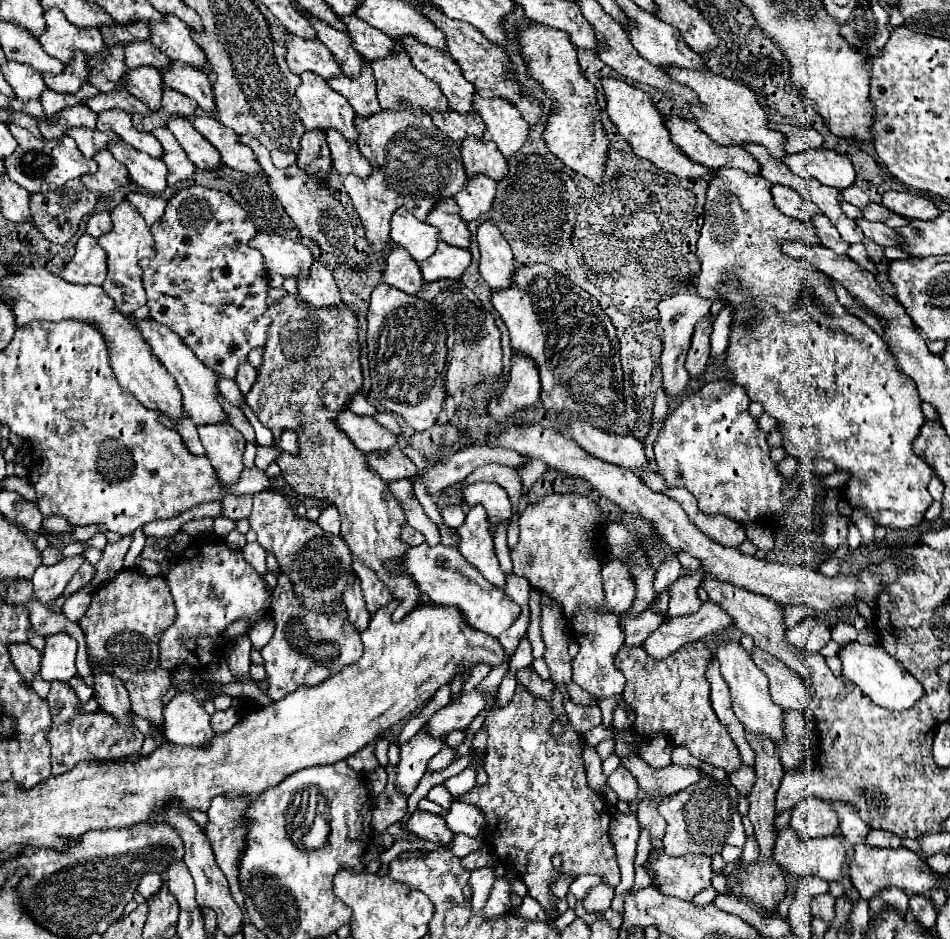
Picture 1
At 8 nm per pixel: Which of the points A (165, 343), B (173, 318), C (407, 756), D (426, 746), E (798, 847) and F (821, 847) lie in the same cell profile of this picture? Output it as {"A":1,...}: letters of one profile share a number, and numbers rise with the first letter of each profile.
{"A":1,"B":2,"C":3,"D":3,"E":4,"F":4}

